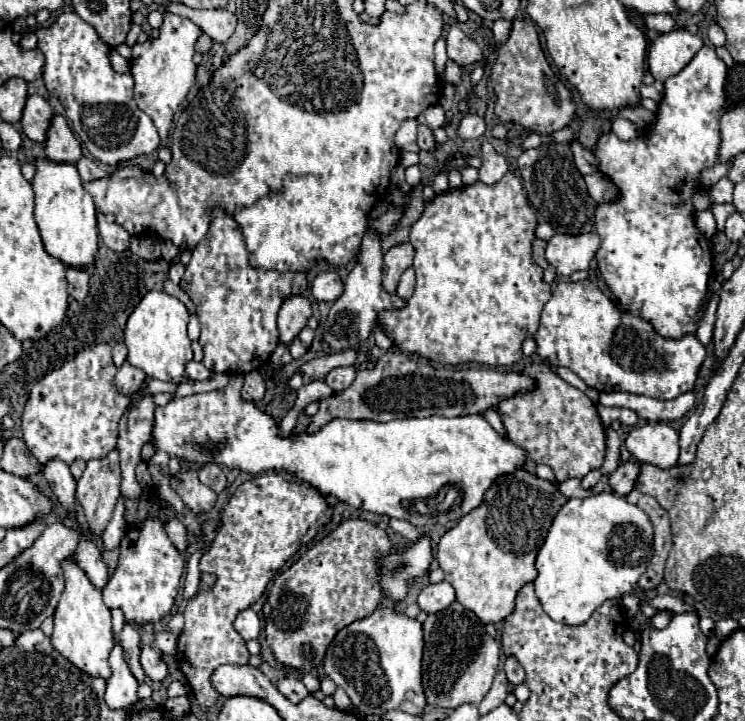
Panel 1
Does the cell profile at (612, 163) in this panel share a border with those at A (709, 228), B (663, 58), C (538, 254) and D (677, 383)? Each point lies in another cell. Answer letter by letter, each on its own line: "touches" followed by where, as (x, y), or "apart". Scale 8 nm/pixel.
A: touches (699, 229)
B: touches (686, 64)
C: apart
D: touches (652, 324)

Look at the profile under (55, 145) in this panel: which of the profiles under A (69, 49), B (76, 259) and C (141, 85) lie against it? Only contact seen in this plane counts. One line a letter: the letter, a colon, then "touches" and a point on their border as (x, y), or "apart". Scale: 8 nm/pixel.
A: touches (75, 135)
B: touches (60, 163)
C: apart

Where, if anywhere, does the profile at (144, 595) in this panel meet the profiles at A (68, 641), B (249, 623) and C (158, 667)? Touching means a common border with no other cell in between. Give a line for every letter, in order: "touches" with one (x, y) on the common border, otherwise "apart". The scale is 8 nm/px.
A: touches (104, 602)
B: apart
C: apart

